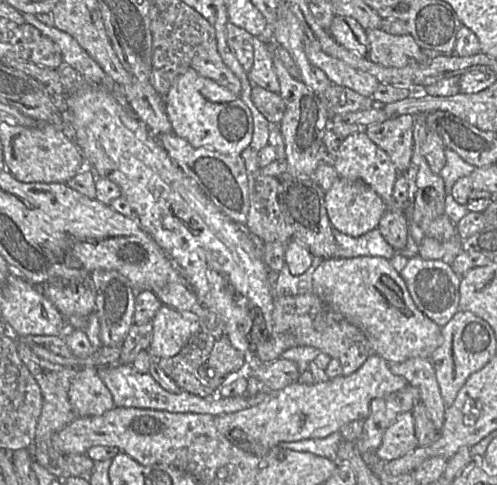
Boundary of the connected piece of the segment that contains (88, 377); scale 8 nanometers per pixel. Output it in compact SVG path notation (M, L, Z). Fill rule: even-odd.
M85 367L78 371L68 397L78 417L99 416L114 408L111 392L99 377L97 367Z

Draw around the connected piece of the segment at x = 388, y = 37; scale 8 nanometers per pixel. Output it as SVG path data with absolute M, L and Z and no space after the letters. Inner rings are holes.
M366 29L369 42L367 57L385 67L404 67L413 62L426 62L431 58L409 34L393 35L380 29Z

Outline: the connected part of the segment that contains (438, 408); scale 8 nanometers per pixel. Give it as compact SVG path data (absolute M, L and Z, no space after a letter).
M420 357L409 358L403 362L389 362L389 368L392 373L403 376L410 385L419 390L419 402L424 404L435 429L440 433L444 424L446 405L442 398L436 372L431 360Z

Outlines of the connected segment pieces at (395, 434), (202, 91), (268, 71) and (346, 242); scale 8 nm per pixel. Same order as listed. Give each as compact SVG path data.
M405 412L387 428L375 453L381 460L390 461L405 456L418 446L413 414Z
M194 70L185 72L174 81L163 102L173 133L194 147L241 155L251 142L253 119L247 105L239 96Z
M253 38L253 65L247 72L252 85L260 86L268 91L279 93L280 84L273 66L271 46L262 38Z
M334 227L332 233L339 247L336 257L379 256L390 259L397 254L378 228L357 237L344 234Z

